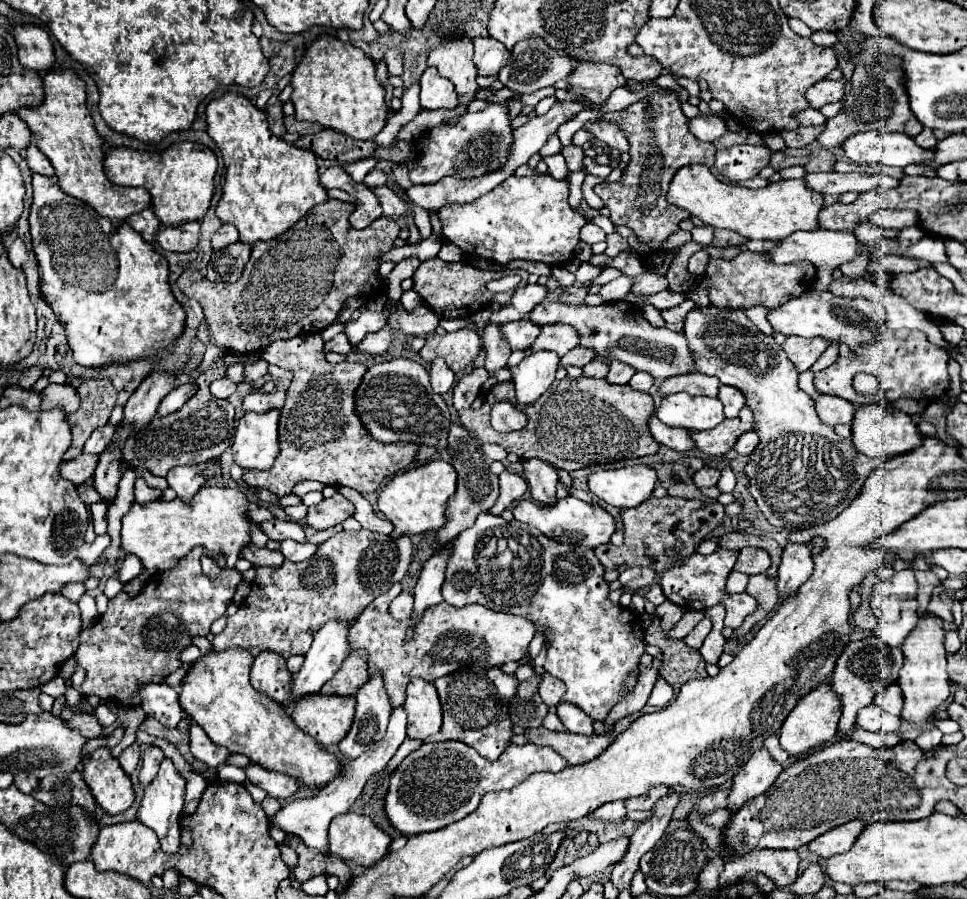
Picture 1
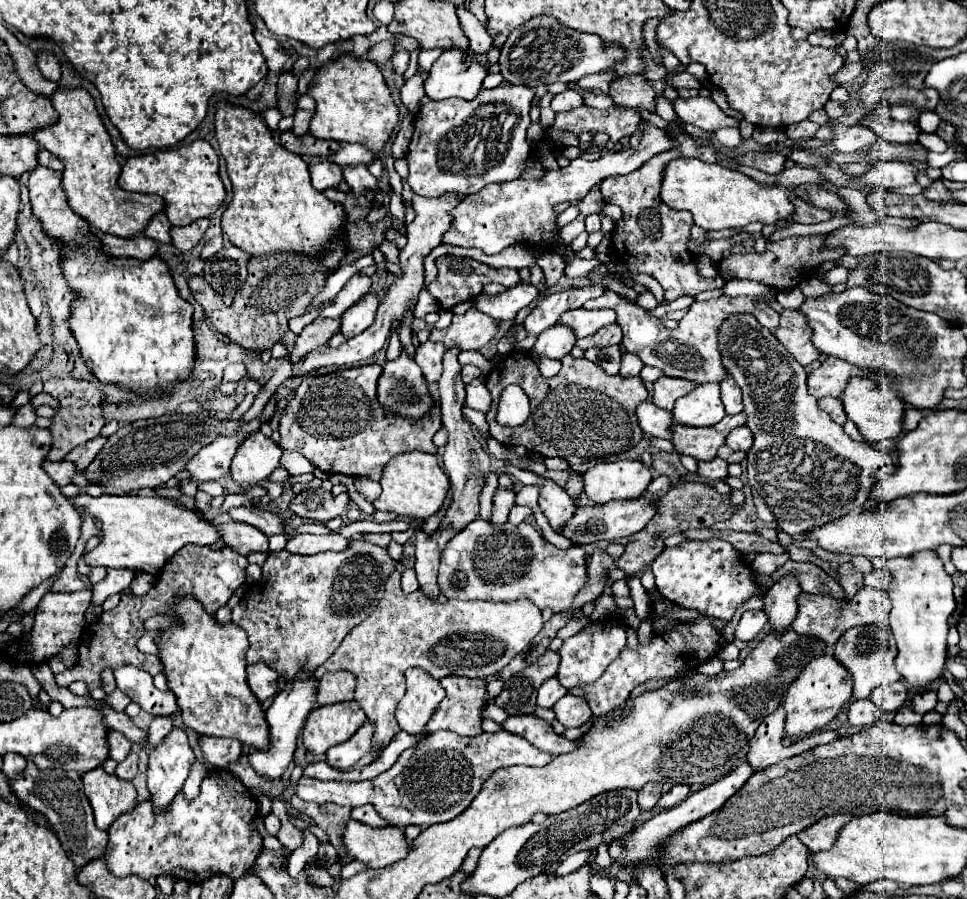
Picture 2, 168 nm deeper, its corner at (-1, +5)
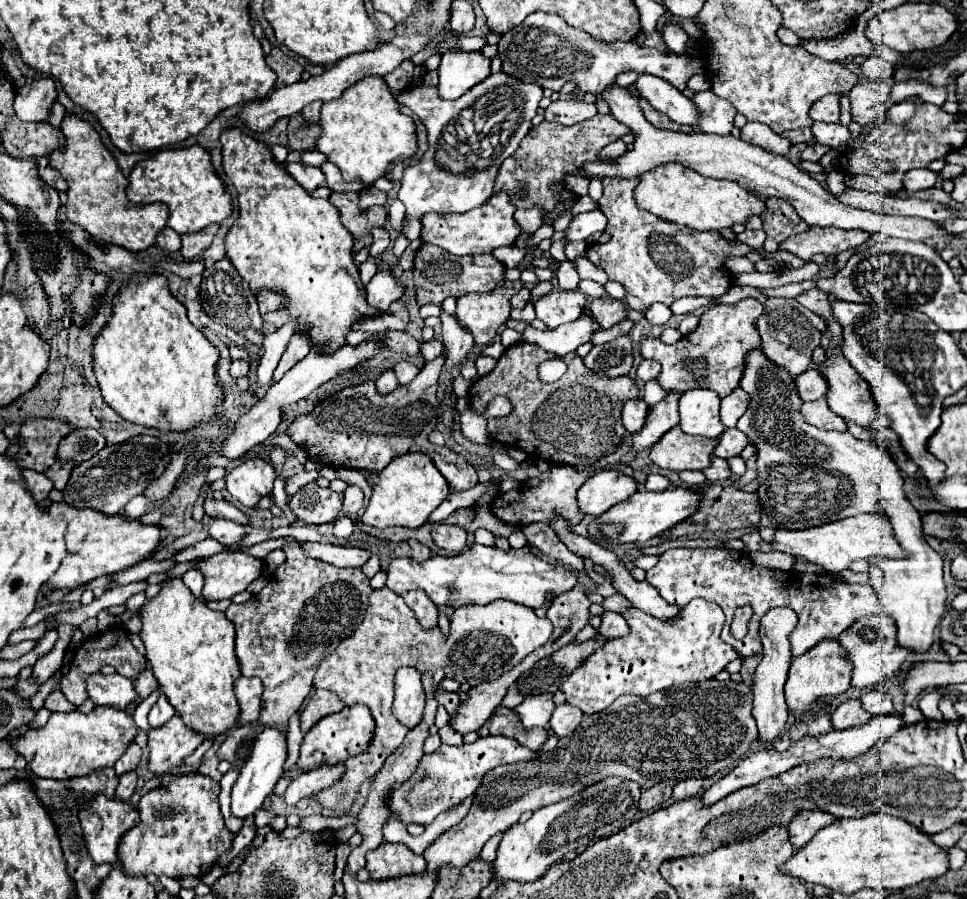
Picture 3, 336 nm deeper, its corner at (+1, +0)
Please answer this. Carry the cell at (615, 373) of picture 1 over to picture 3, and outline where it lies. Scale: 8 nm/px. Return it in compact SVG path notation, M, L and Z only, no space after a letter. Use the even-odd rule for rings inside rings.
M643 360L641 364L639 364L639 368L637 368L637 378L641 378L641 380L651 380L651 378L657 378L657 374L659 374L659 370L661 370L661 366L655 362L655 360Z

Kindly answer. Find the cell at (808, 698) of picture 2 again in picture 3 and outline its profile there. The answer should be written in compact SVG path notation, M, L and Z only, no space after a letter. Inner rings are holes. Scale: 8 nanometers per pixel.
M833 640L819 642L819 646L813 646L803 656L793 658L791 668L789 668L789 678L785 684L785 700L787 700L789 712L795 716L795 720L805 718L811 712L811 708L815 708L819 698L843 694L849 688L851 670L853 670L853 666L851 666L851 660L847 658L845 648L841 648L841 644L833 642Z

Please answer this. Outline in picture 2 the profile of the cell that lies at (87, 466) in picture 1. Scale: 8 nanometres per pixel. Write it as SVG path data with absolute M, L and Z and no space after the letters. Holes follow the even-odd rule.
M43 461L43 471L53 479L55 485L63 487L71 483L71 477L75 475L75 465L71 465L69 461L59 461L59 463Z

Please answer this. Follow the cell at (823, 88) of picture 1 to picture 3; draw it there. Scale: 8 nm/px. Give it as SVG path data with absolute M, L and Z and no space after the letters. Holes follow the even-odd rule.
M877 56L867 58L867 60L859 66L859 70L861 70L861 74L863 74L865 78L875 80L875 82L887 82L887 80L891 80L891 76L893 76L893 64L885 62L883 58L877 58Z

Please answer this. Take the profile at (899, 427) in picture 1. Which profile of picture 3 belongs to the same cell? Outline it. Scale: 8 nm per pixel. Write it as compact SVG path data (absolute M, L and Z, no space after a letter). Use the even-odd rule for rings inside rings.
M841 354L827 358L821 370L825 370L829 384L829 408L847 422L855 422L861 428L871 428L879 410L877 402L873 402L869 384L853 370L853 366L849 366L849 362L845 362Z

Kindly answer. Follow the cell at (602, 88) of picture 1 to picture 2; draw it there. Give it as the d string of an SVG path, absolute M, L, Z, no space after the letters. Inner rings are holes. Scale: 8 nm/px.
M623 75L609 87L609 97L615 105L645 109L655 113L655 91L641 75Z

